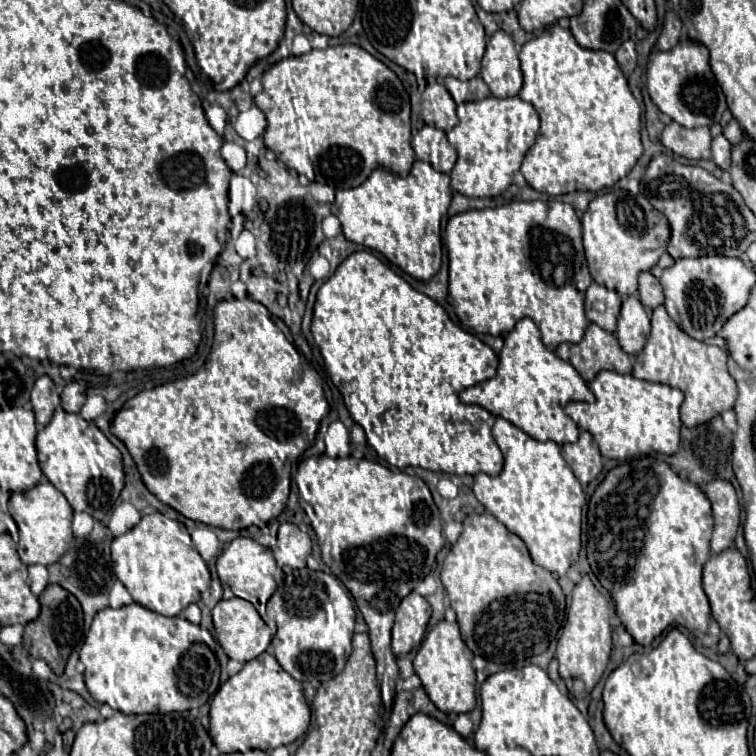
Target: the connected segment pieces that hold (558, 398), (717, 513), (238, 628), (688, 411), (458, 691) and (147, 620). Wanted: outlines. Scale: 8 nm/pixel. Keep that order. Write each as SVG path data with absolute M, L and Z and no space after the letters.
M520 319L516 327L504 337L500 351L500 365L496 377L482 381L460 393L460 401L468 405L480 405L494 417L502 417L534 437L536 441L554 441L558 445L578 441L578 425L564 413L562 405L568 401L594 401L588 393L586 381L578 371L562 361L554 351L544 347L540 331L532 319Z
M714 479L706 485L706 497L714 511L714 533L712 533L712 553L722 553L734 545L734 537L740 525L740 505L734 487L728 481Z
M232 597L228 601L222 599L212 609L212 617L214 617L214 627L216 627L216 639L222 645L222 649L226 651L226 655L234 661L248 663L250 659L264 653L272 641L270 627L262 621L262 617L258 615L258 611L254 609L254 605L250 601L244 601L240 597Z
M660 305L654 309L654 315L651 317L650 337L646 341L646 347L640 351L640 355L636 355L632 375L642 381L662 383L662 385L680 389L686 397L680 409L682 423L686 427L698 427L734 407L738 389L736 389L736 381L730 377L726 369L726 361L728 361L726 351L722 351L720 347L690 339L668 317L664 305Z
M440 621L430 629L424 637L416 657L414 657L414 671L422 681L424 691L428 693L430 701L442 713L470 713L476 705L476 673L472 669L472 651L460 637L458 625Z
M138 603L96 613L85 636L79 659L86 667L84 679L90 695L98 703L108 703L120 713L170 713L202 707L210 699L210 679L218 663L210 647L200 637L200 627L184 617L164 617Z

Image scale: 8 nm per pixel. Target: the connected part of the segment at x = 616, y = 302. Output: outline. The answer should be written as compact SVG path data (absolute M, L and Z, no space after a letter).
M592 283L586 291L586 317L590 323L614 333L620 315L622 297L598 283Z

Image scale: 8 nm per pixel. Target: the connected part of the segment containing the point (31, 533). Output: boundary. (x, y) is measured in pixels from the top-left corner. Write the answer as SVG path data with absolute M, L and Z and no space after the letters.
M40 481L34 489L24 493L12 493L8 509L20 529L20 541L18 539L16 542L17 551L22 563L26 565L56 563L74 541L74 535L70 529L73 517L72 507L66 501L66 497L48 481Z

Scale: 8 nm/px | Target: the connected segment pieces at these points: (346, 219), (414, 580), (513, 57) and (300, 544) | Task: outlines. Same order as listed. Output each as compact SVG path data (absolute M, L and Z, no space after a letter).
M414 161L408 177L398 177L378 167L366 183L354 189L338 189L332 215L340 219L348 241L382 253L392 265L418 281L430 281L440 271L441 221L450 201L450 175L432 169L430 163Z
M328 455L302 459L296 471L296 484L300 505L310 517L310 525L316 533L322 551L322 561L348 587L368 625L382 701L386 707L390 707L394 699L394 685L398 679L396 655L390 649L390 631L394 625L394 613L400 601L408 593L412 593L418 587L418 583L430 573L436 553L446 543L442 537L442 521L438 507L434 505L430 489L420 477L412 477L402 471L390 471L388 467L368 459L354 459L354 457L330 459Z
M496 31L486 45L482 59L482 79L494 97L516 97L522 89L522 71L514 41L504 31Z
M282 523L278 529L278 545L272 551L284 575L290 575L290 571L308 571L306 557L312 553L312 541L294 523Z

